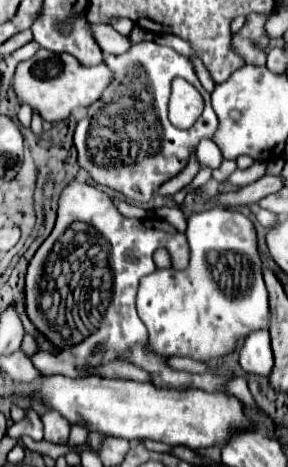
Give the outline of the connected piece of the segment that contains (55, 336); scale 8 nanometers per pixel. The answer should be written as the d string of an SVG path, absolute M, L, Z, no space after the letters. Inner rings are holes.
M77 180L71 182L61 192L53 232L27 264L27 316L57 350L69 348L69 354L79 360L87 360L93 352L101 352L107 362L123 360L145 370L157 388L205 390L211 394L229 396L229 376L179 372L167 364L165 356L149 348L149 332L137 316L135 296L139 280L145 274L155 272L151 256L157 248L165 248L169 252L172 268L185 269L189 264L189 247L185 234L179 234L165 220L155 216L143 220L125 218L119 214L111 198L99 188ZM69 228L79 232L79 238L73 240L71 246L65 246L65 250L55 250L61 236ZM85 252L89 254L85 256Z

